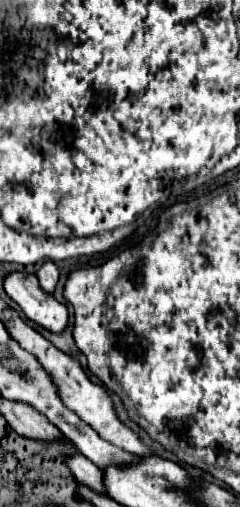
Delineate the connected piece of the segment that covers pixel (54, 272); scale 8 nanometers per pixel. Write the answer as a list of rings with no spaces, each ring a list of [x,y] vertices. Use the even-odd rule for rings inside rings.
[[[45,262],[39,270],[37,270],[37,278],[39,278],[39,284],[45,292],[53,294],[55,292],[55,286],[59,282],[59,270],[53,262]]]

